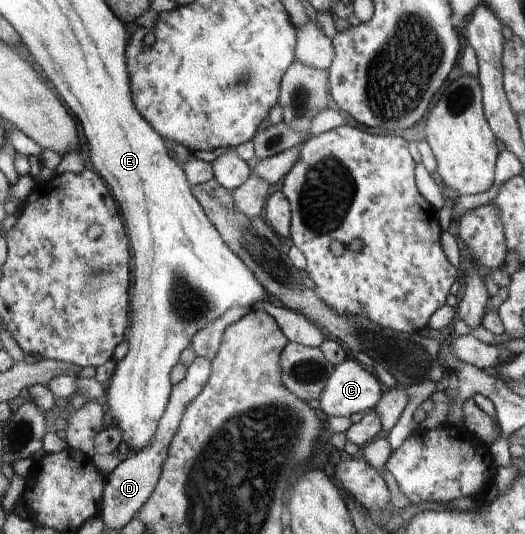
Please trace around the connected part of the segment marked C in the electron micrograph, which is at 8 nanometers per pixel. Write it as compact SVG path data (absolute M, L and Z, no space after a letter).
M345 360L334 366L334 372L327 380L322 395L319 396L320 408L329 416L350 418L355 413L368 413L374 410L381 399L383 384L359 361Z

